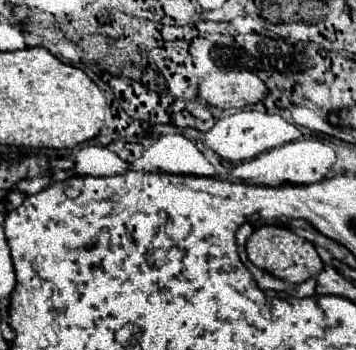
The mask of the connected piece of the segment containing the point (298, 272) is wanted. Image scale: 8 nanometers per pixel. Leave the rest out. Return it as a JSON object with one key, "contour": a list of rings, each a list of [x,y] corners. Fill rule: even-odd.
{"contour":[[[264,224],[257,228],[247,242],[247,254],[249,254],[249,260],[257,268],[263,268],[269,274],[273,274],[281,280],[293,282],[293,284],[303,282],[307,278],[313,278],[323,266],[315,248],[305,238],[301,238],[294,231],[279,225]]]}

